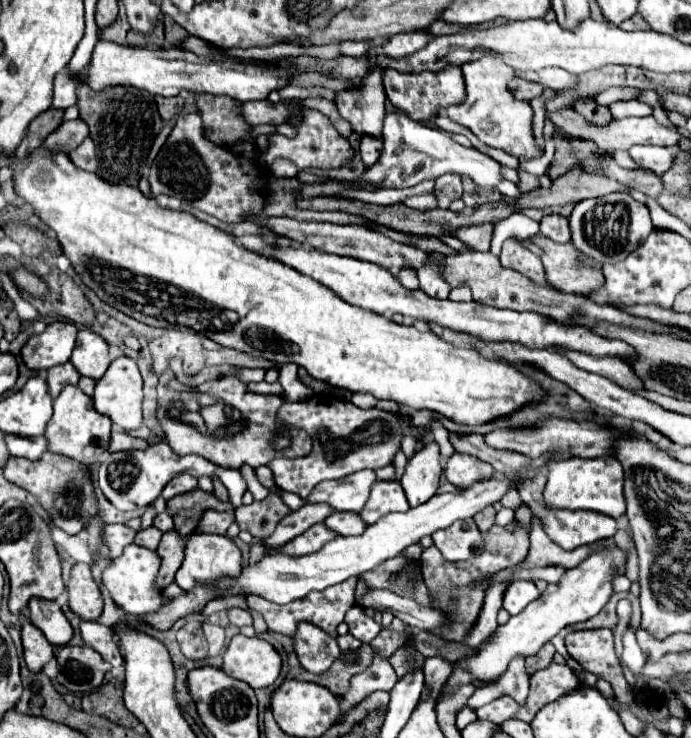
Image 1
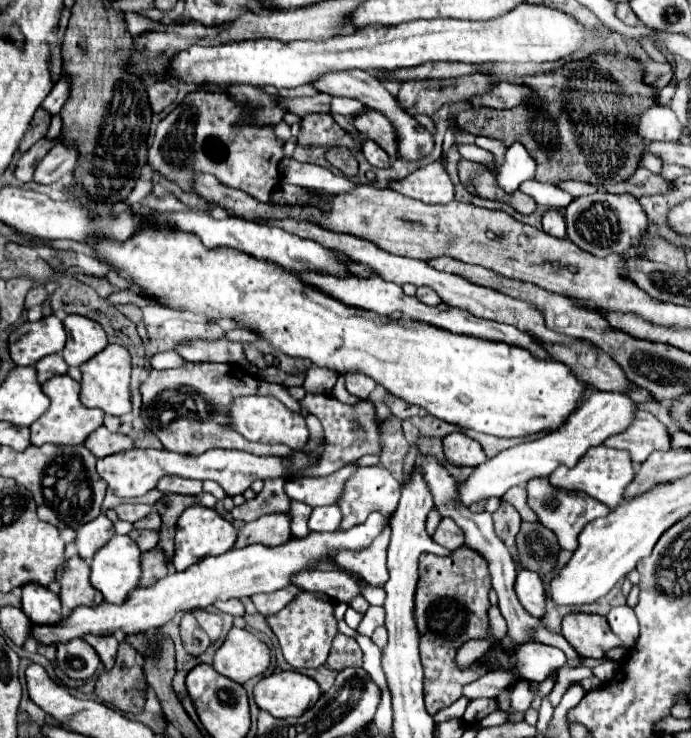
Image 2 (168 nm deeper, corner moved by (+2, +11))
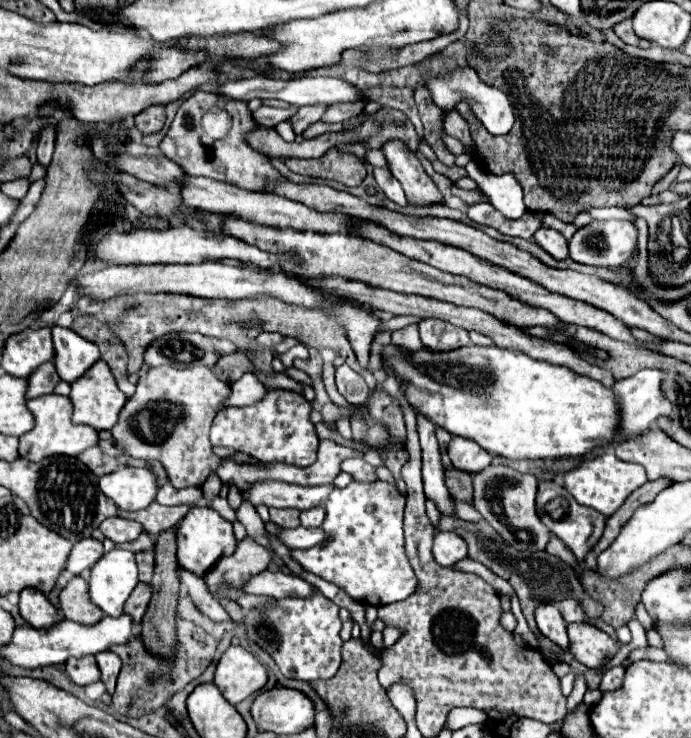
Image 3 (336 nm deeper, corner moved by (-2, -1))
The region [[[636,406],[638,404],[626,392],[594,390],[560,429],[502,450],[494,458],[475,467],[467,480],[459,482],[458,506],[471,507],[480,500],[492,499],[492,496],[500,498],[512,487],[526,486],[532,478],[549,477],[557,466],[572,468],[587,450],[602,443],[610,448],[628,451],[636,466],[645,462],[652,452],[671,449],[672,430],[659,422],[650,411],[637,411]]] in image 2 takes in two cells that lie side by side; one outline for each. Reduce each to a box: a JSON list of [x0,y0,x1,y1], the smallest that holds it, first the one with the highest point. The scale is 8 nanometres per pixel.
[[458,390,638,507],[603,411,672,466]]

